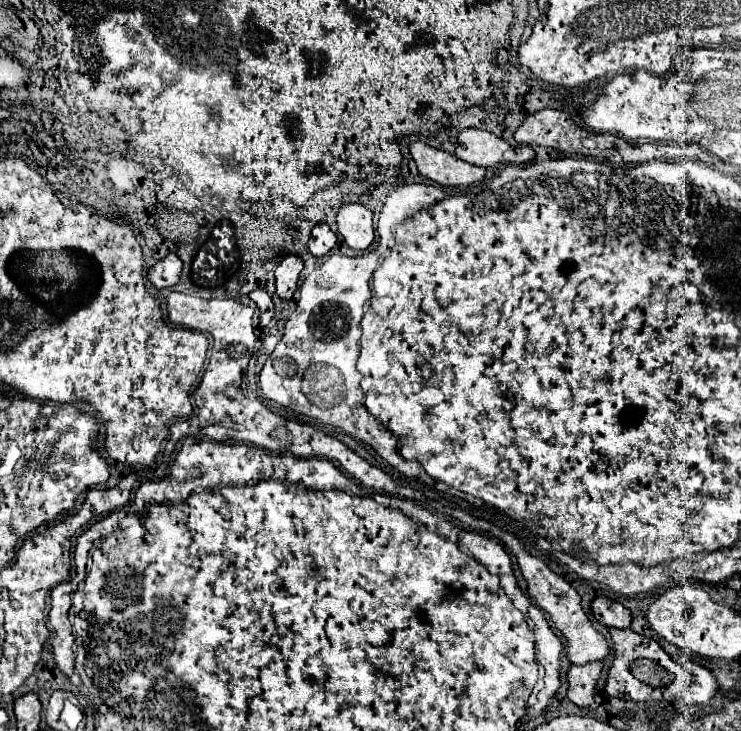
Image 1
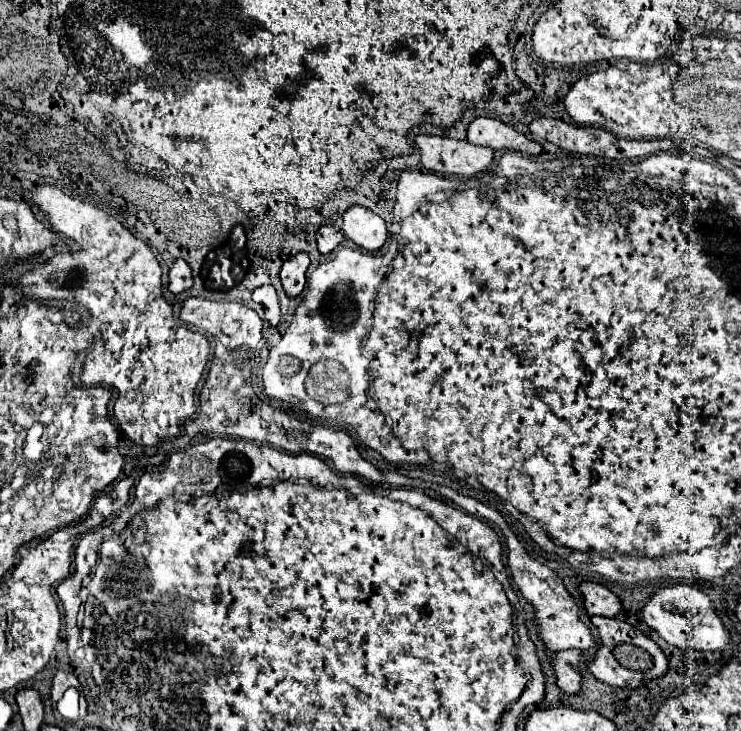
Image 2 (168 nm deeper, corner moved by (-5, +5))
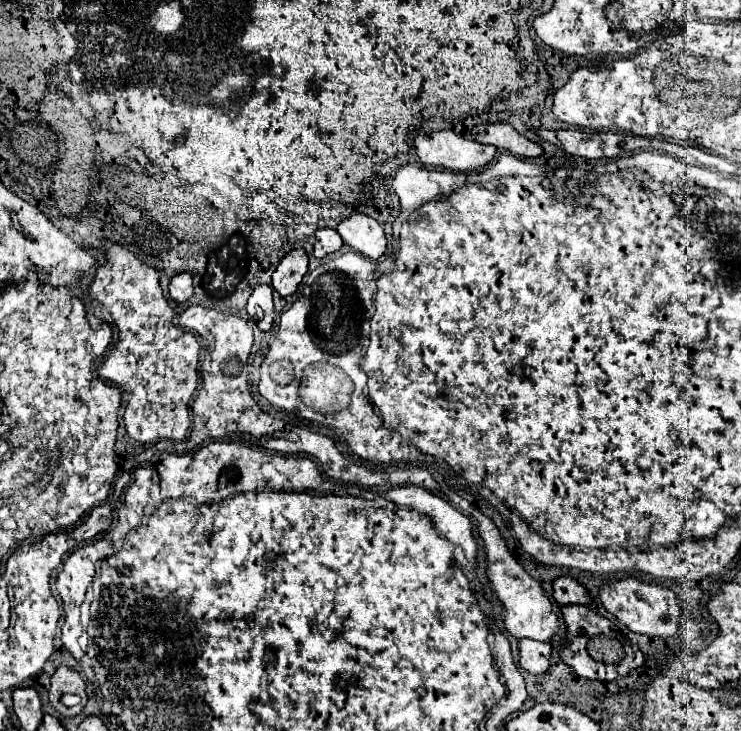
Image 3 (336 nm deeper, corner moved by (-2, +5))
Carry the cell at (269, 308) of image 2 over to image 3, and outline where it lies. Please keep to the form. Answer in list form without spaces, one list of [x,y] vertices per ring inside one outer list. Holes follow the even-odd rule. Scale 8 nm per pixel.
[[[258,285],[252,295],[248,297],[246,311],[252,319],[256,319],[258,327],[262,331],[270,331],[274,321],[274,301],[272,301],[272,287],[270,285]]]

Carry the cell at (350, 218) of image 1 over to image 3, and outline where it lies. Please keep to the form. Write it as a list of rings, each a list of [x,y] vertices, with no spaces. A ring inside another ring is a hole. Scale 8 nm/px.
[[[352,213],[336,227],[336,231],[348,247],[370,259],[380,259],[386,251],[386,237],[382,225],[364,213]]]

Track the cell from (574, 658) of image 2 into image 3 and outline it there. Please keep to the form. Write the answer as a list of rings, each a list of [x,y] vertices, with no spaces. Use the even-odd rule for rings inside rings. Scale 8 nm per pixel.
[[[532,639],[520,641],[520,665],[532,675],[544,675],[550,671],[552,645]]]

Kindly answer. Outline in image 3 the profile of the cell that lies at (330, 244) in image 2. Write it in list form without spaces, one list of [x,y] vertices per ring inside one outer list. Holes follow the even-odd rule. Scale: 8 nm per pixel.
[[[318,229],[314,243],[314,257],[326,257],[342,247],[342,237],[334,229]]]

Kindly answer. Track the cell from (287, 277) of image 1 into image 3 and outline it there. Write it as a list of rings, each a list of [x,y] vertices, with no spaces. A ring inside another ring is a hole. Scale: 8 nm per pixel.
[[[292,249],[272,273],[272,287],[282,295],[288,297],[298,289],[298,283],[308,271],[308,255],[304,249]]]

